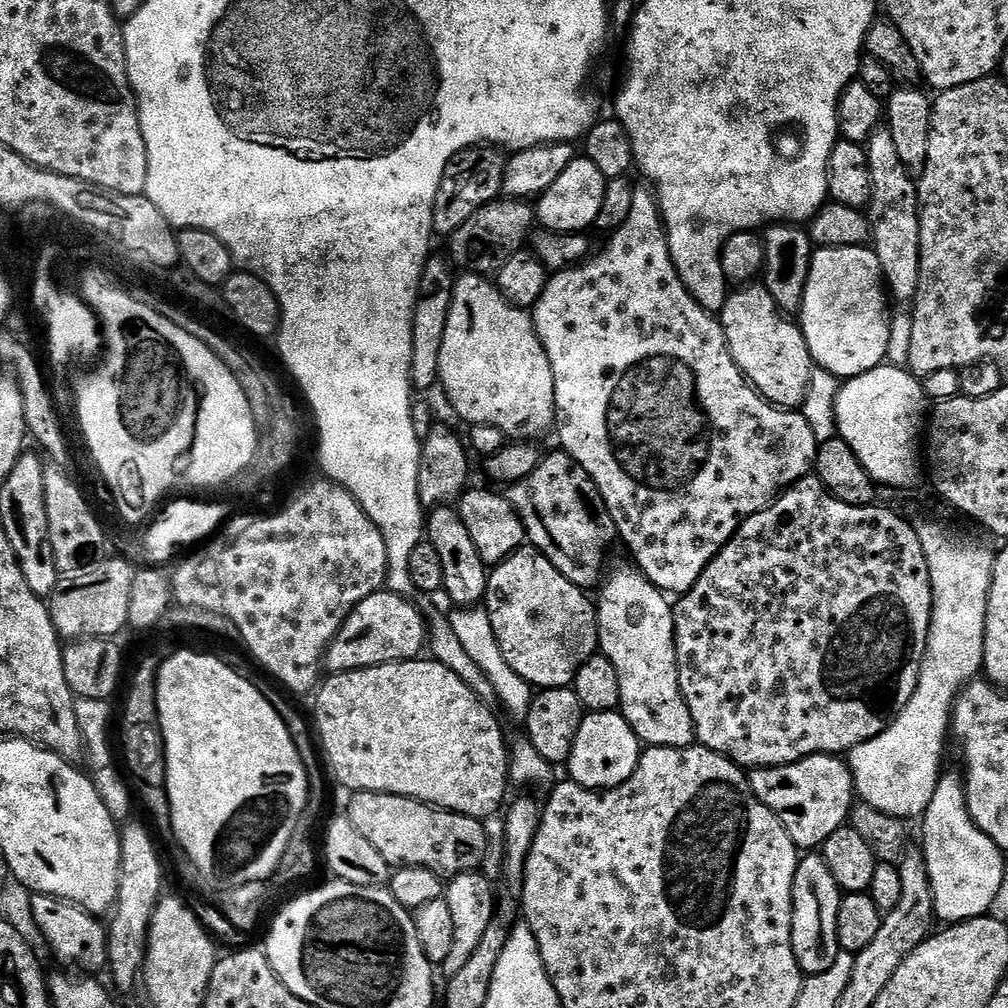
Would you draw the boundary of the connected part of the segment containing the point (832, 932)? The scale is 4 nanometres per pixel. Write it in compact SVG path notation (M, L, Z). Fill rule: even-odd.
M808 854L803 857L794 874L792 887L792 945L798 966L805 977L822 974L834 966L834 958L842 951L836 941L838 910L842 893L824 862L823 855Z

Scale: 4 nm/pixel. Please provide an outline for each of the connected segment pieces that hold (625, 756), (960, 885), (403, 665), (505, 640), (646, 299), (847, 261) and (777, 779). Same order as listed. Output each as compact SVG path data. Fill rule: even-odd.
M588 712L582 726L578 730L578 738L574 738L574 750L570 754L566 765L567 775L576 783L589 790L607 790L625 784L634 774L640 761L642 741L636 736L635 730L626 722L623 712Z
M941 775L938 786L934 790L934 798L930 798L930 806L926 806L922 817L924 823L924 845L922 851L926 870L928 871L928 889L932 891L930 901L931 911L940 920L945 920L945 925L961 924L963 920L977 920L979 916L987 916L990 904L1006 879L1004 873L1005 853L1000 847L985 834L978 830L978 826L968 814L968 804L964 801L964 781L958 775Z
M417 658L415 660L403 660L397 664L383 664L362 670L338 672L329 675L319 685L314 699L316 699L316 724L314 720L314 728L318 733L318 744L322 749L323 759L330 769L331 775L332 772L336 775L336 780L342 787L352 788L353 793L381 792L382 794L405 796L411 800L421 800L423 804L431 804L433 808L442 808L463 816L485 818L501 811L502 805L505 803L504 795L507 794L508 788L510 789L508 779L510 744L509 741L504 741L504 732L500 729L495 714L488 709L491 707L475 696L470 690L470 686L466 686L466 682L462 682L462 678L458 678L458 674L454 674L454 670L446 670L446 666L442 666L431 658Z
M531 546L521 547L519 552L491 569L486 609L498 638L498 646L511 670L531 684L533 689L573 687L578 670L582 670L591 656L597 655L600 642L600 631L596 625L597 605L593 597L591 600L588 596L591 595L585 589L562 578L562 574L550 566L548 559Z
M642 186L636 188L634 194L634 206L630 210L630 218L626 218L624 225L616 232L611 233L607 237L608 245L605 246L601 252L593 251L589 255L588 259L583 261L579 266L569 266L562 269L561 272L549 275L548 284L544 287L544 293L542 298L536 304L536 307L531 309L530 315L532 318L532 324L536 327L536 333L538 338L542 342L542 346L546 350L546 358L550 358L550 370L554 370L554 394L556 395L556 424L558 425L558 432L560 428L560 444L559 447L563 451L567 452L577 464L580 465L582 470L586 470L586 474L590 474L592 481L596 483L596 490L599 499L604 500L604 504L607 515L610 517L611 523L614 525L615 531L620 532L622 539L628 543L628 548L632 551L632 556L635 567L639 571L643 572L644 577L647 578L651 584L660 589L665 594L683 594L688 592L698 582L698 578L706 570L706 566L713 558L719 554L720 551L728 545L729 538L740 529L741 524L744 523L748 517L753 516L761 512L763 508L767 508L781 491L787 489L789 486L798 483L800 480L805 479L813 471L816 462L816 450L818 443L815 440L814 431L810 428L810 423L804 417L803 411L800 410L785 410L776 407L774 404L768 403L747 380L744 379L744 375L738 370L738 366L734 362L734 358L730 354L728 349L728 343L724 337L724 327L721 326L719 319L713 313L708 312L703 306L698 303L692 293L688 291L688 287L684 285L684 278L681 269L672 261L672 255L674 255L673 249L668 243L668 230L664 226L664 217L660 215L660 206L656 199L656 193L651 187Z
M817 247L808 266L804 304L798 313L813 365L844 382L883 365L894 319L893 313L888 313L888 300L880 263L871 247Z
M821 754L808 756L780 768L758 768L751 773L752 793L782 822L786 834L797 849L816 850L834 834L834 830L849 823L856 784L847 763L839 755ZM808 848L808 849L804 849Z

